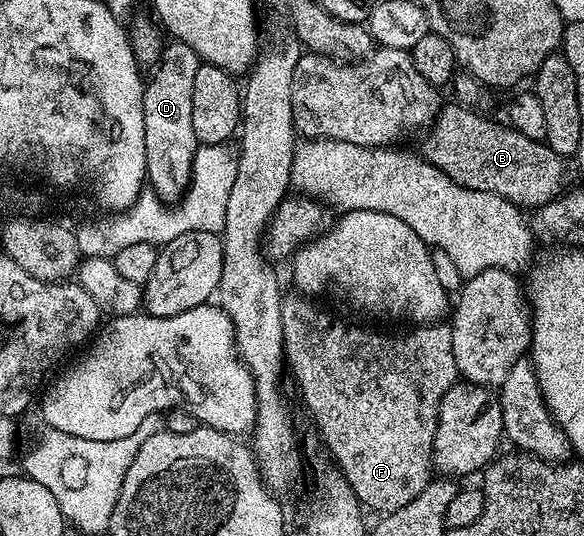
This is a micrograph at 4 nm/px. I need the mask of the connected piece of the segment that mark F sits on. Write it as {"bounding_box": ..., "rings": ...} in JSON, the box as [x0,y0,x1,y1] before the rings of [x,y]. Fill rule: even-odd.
{"bounding_box":[280,291,460,515],"rings":[[[297,291],[283,296],[280,323],[289,372],[294,372],[302,401],[330,448],[333,464],[348,479],[359,502],[367,510],[379,509],[382,515],[391,513],[404,507],[404,503],[412,503],[432,479],[438,408],[448,387],[460,377],[456,355],[452,355],[452,331],[446,323],[422,323],[403,337],[393,337],[390,333],[373,333],[349,325],[318,305],[321,304]]]}

